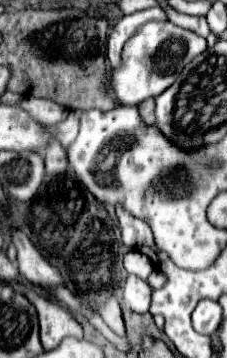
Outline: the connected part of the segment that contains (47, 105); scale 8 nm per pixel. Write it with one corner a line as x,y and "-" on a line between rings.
34,96
20,100
16,106
26,110
40,124
56,124
68,116
68,110
64,106
58,106
52,100
42,100
42,98
34,98

